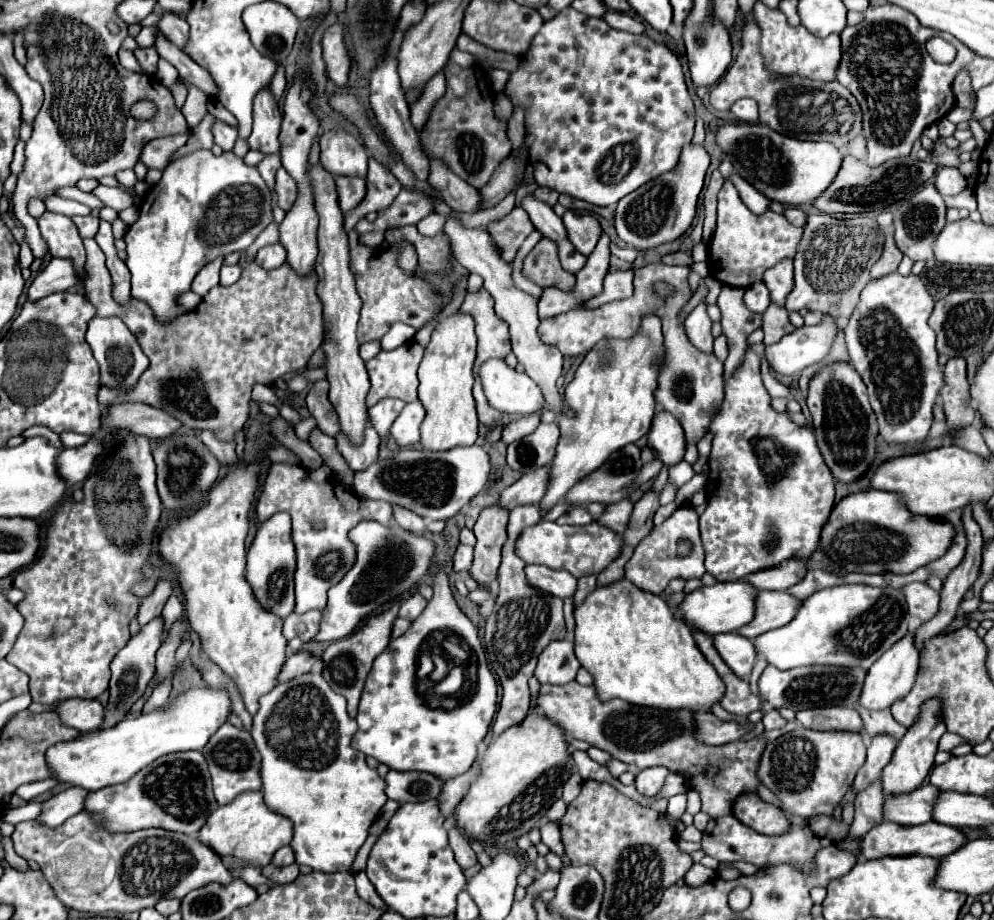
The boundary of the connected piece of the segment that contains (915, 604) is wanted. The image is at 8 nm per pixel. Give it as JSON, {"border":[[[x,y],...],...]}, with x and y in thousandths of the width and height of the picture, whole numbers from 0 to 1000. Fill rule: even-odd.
{"border":[[[916,633],[908,639],[908,646],[912,650],[914,657],[914,667],[925,672],[927,676],[935,674],[935,670],[939,670],[939,665],[943,665],[945,661],[945,643],[941,643],[939,639],[935,639],[929,633]]]}

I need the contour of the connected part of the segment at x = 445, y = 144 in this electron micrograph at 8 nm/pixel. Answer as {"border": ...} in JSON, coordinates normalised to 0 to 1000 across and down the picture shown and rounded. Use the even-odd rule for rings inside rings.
{"border":[[[450,70],[450,102],[438,113],[430,137],[422,146],[430,167],[446,174],[460,191],[464,191],[476,204],[486,204],[500,185],[500,180],[514,165],[510,137],[498,128],[492,98],[490,111],[486,109],[488,107],[482,98],[480,76]]]}

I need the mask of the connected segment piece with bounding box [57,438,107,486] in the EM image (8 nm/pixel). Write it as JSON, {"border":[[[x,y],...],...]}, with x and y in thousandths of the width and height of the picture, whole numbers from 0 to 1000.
{"border":[[[92,476],[88,483],[79,487],[69,487],[57,498],[57,507],[61,509],[61,517],[69,522],[69,528],[84,524],[94,509],[94,502],[102,498],[108,491],[108,487],[98,478]]]}

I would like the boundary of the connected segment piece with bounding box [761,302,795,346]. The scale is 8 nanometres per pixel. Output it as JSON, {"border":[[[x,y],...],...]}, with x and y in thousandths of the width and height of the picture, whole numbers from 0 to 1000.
{"border":[[[776,328],[776,333],[772,335],[772,339],[768,341],[768,361],[770,361],[770,376],[784,372],[790,363],[798,361],[798,352],[794,350],[792,337],[780,328]]]}

